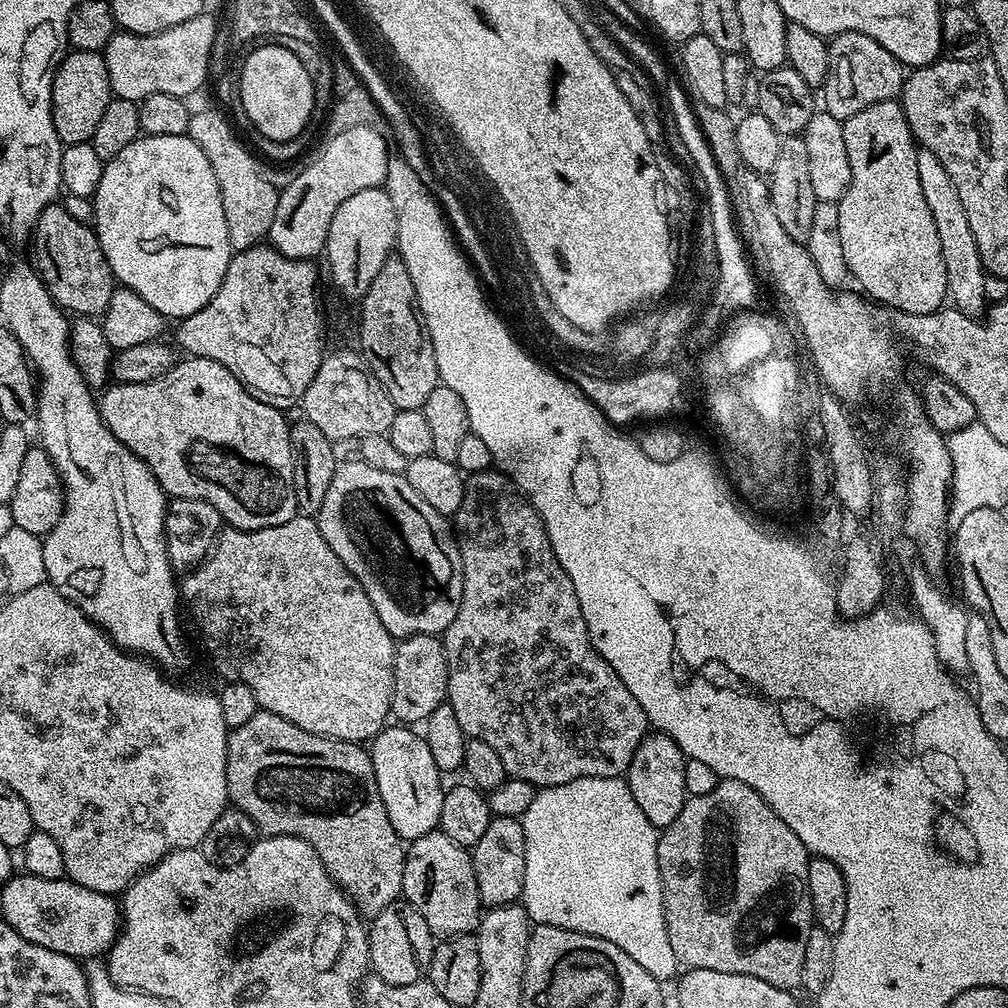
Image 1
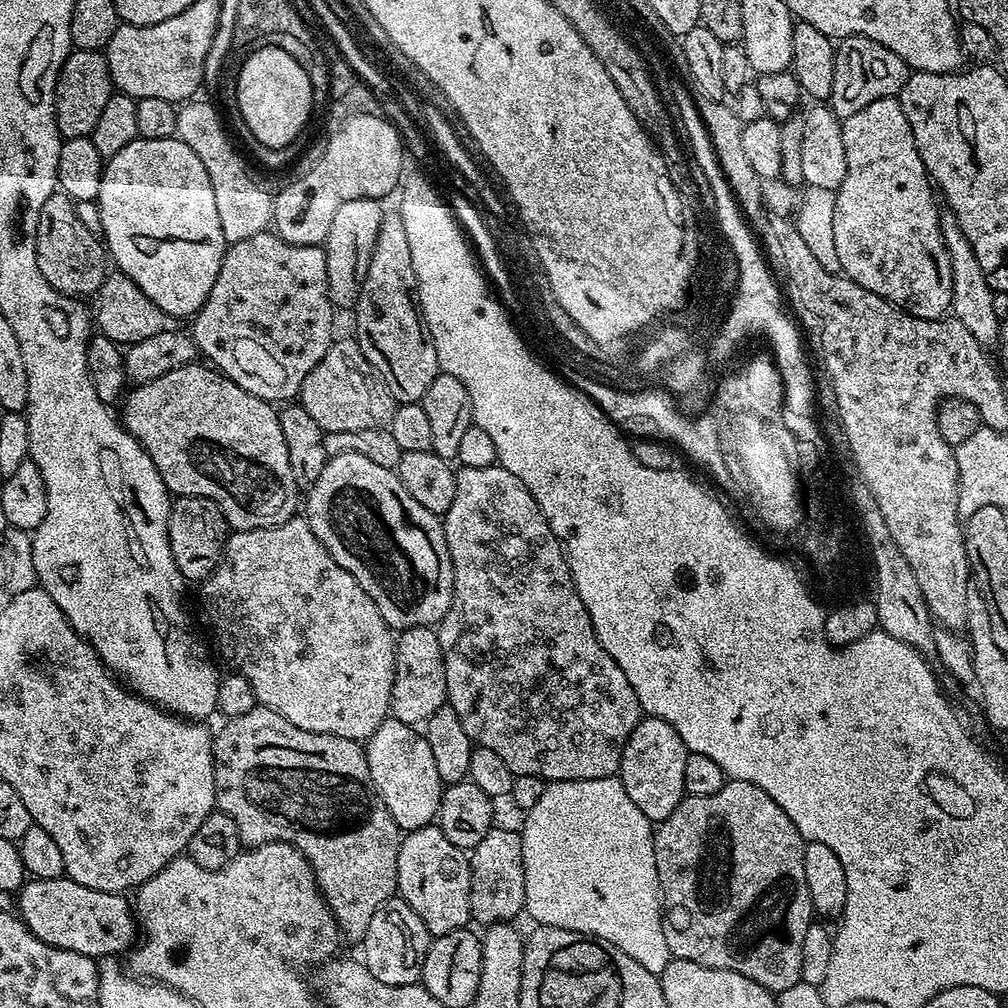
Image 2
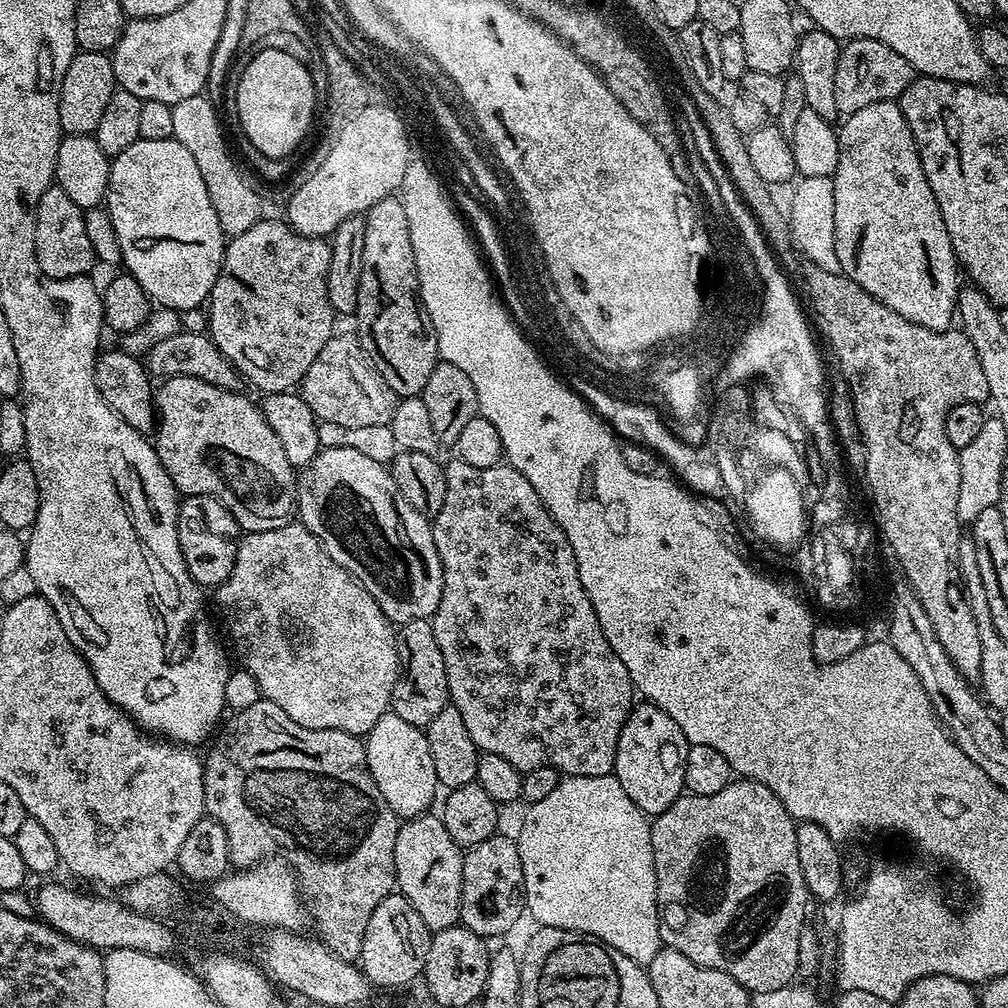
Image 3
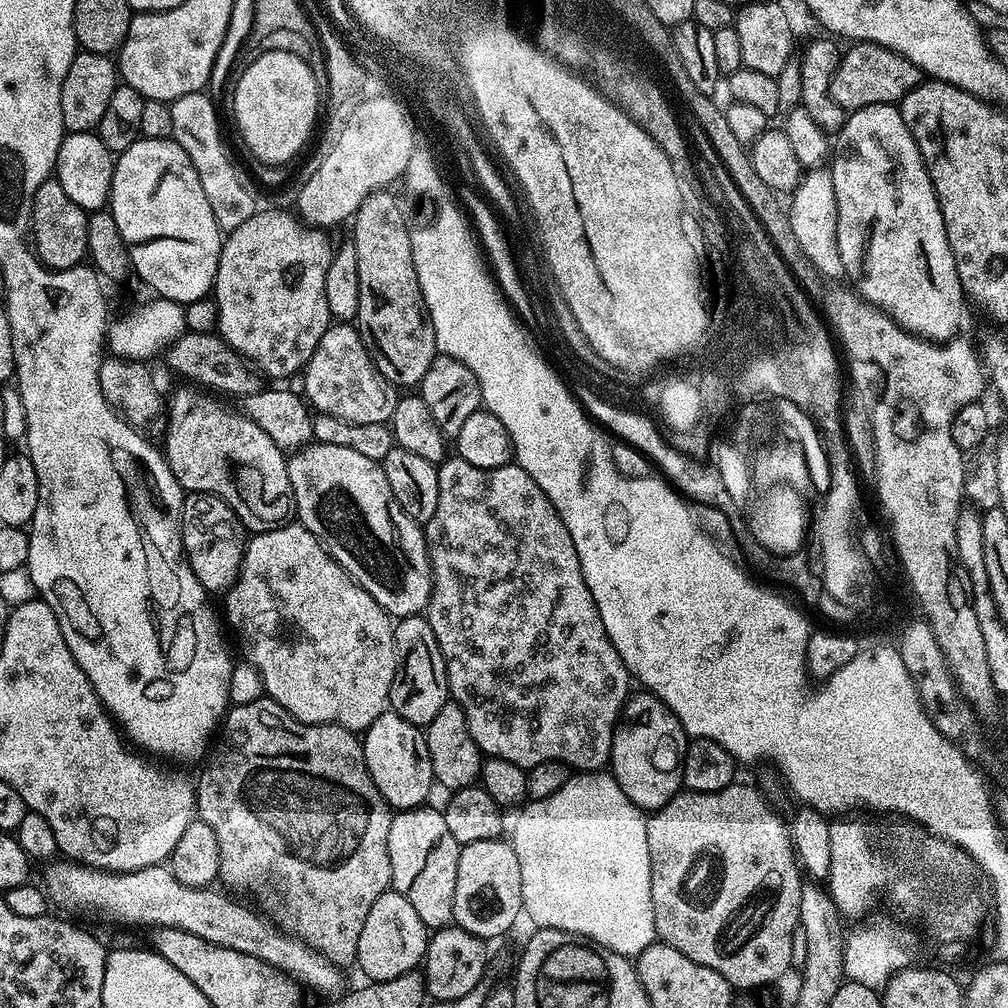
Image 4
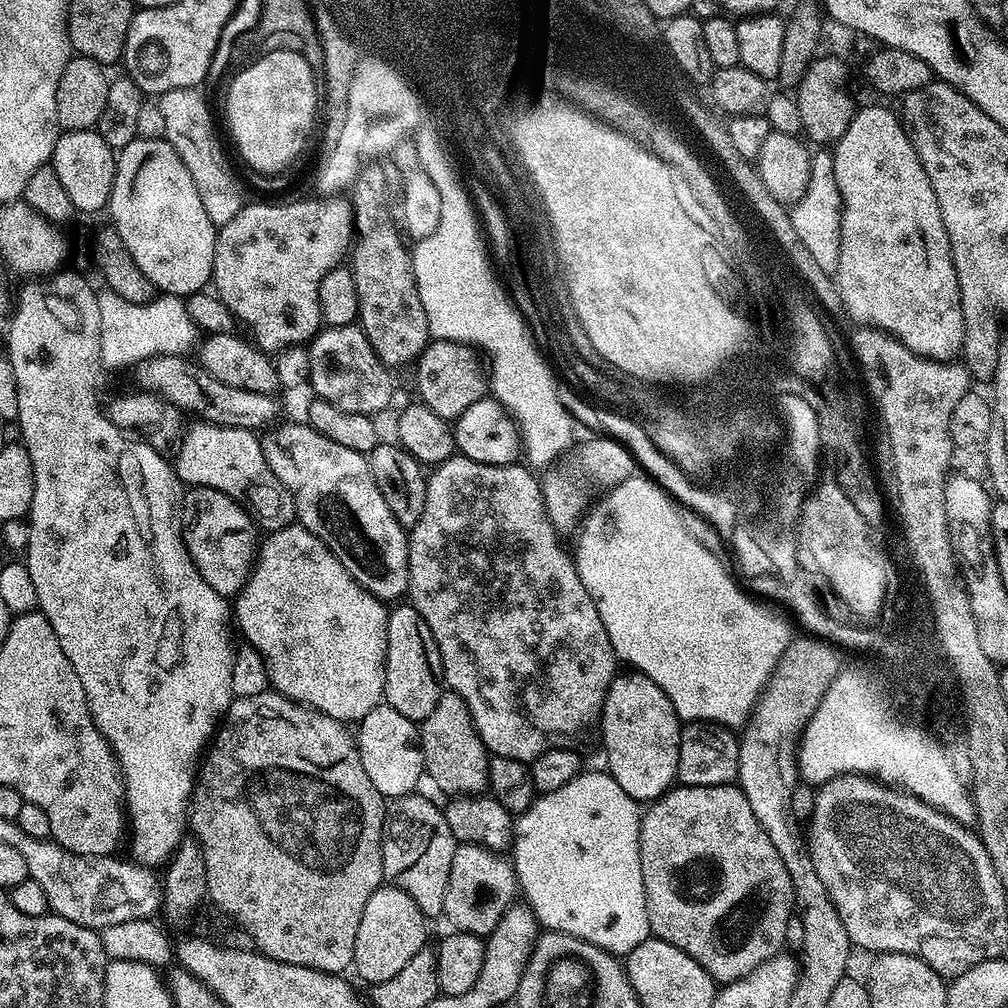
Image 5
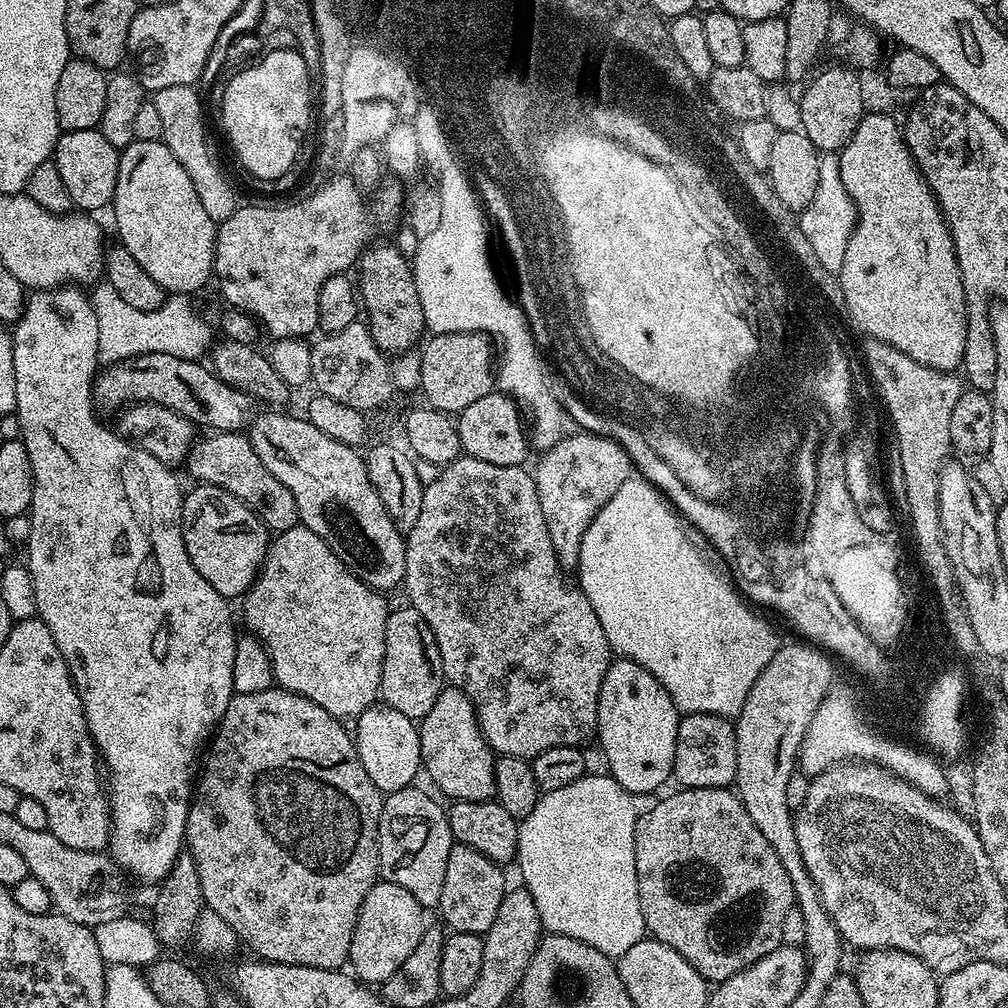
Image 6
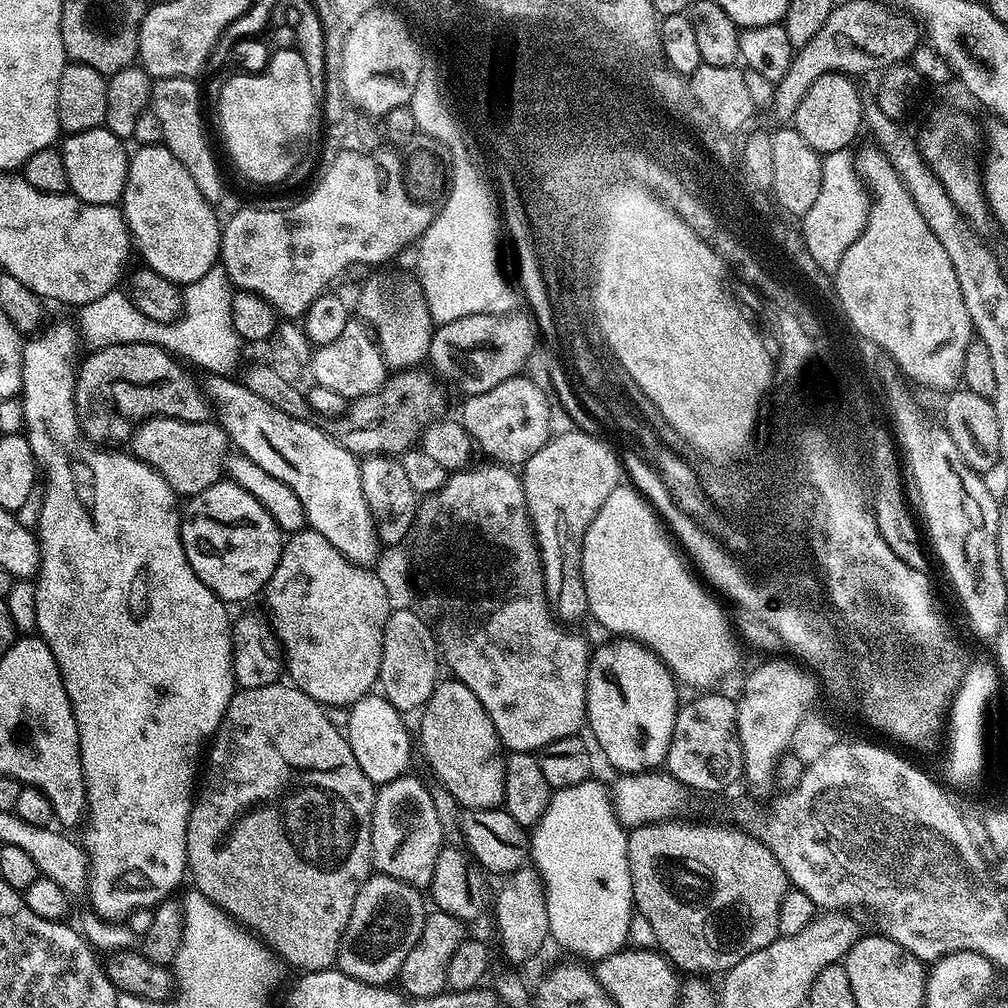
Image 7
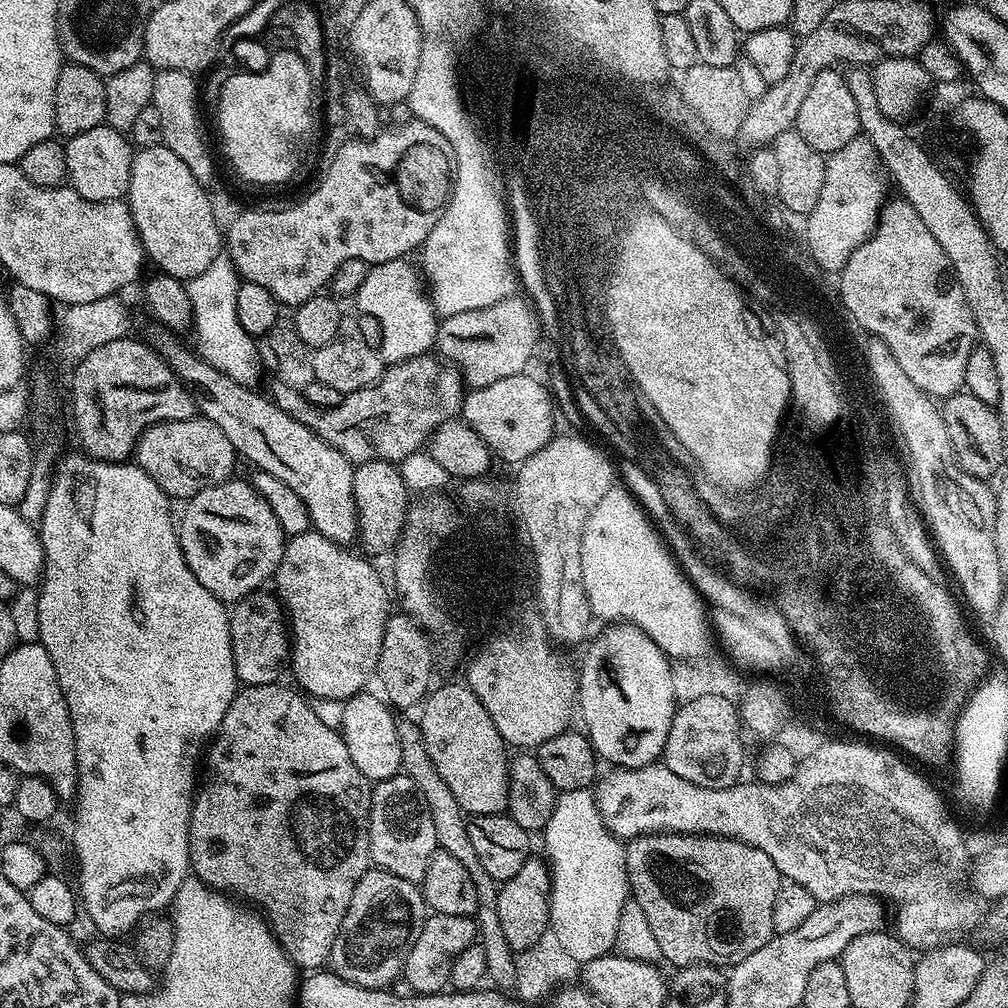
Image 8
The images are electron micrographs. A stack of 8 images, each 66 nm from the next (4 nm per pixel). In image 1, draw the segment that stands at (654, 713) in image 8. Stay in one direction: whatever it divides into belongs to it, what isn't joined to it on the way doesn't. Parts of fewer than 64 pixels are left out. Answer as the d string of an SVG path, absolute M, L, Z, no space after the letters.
M649 731L643 742L634 750L634 758L630 762L626 779L628 782L628 795L638 802L638 810L646 814L649 825L657 830L663 830L678 818L682 810L686 793L686 778L684 777L684 751L664 732Z

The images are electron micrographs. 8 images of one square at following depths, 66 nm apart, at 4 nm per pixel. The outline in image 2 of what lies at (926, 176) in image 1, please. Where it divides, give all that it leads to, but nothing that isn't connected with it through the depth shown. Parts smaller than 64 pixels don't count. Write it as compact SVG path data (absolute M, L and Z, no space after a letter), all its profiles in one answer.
M951 210L941 211L940 229L942 238L946 242L946 254L950 254L951 315L958 322L962 322L962 326L966 326L966 330L970 330L970 334L974 334L974 338L979 344L995 345L1000 339L1002 321L1002 314L996 309L997 293L992 291L986 274L982 274L982 266L978 266L978 258L974 258L973 247L970 246L966 234L962 234L962 230L956 225L956 215Z

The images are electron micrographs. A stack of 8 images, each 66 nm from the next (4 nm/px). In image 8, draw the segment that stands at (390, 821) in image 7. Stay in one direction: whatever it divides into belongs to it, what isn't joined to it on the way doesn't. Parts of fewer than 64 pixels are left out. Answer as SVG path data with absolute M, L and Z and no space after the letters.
M397 774L371 785L372 797L368 811L368 855L375 867L394 874L411 884L423 881L430 858L438 851L430 810L415 782Z

